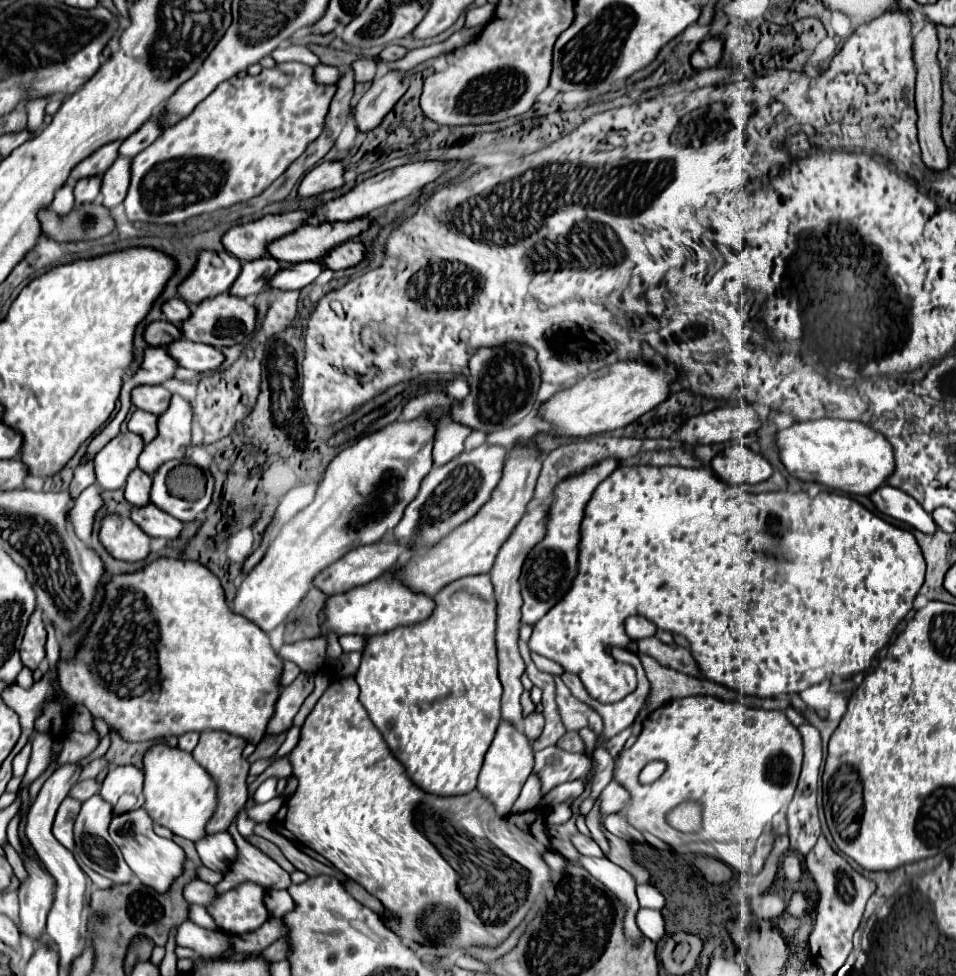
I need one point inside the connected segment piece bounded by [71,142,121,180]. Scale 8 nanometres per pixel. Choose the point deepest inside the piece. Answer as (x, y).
(96, 165)

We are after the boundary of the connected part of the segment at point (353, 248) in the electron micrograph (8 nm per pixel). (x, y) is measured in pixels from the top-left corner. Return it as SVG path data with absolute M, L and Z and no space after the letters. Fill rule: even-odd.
M345 242L337 248L333 248L333 252L329 256L323 258L323 264L331 270L345 270L345 268L351 268L351 266L357 266L363 258L365 258L367 250L363 246L363 242Z

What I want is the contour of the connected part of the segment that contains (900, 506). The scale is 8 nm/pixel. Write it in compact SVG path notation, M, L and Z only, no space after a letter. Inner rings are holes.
M879 486L871 496L873 504L877 506L879 512L897 518L901 522L907 522L909 526L921 530L921 532L935 532L935 522L933 518L913 500L909 494L893 488L893 486Z

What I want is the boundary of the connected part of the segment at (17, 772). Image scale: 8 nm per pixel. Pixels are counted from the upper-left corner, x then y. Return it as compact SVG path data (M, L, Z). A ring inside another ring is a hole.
M27 742L27 744L23 746L23 750L21 750L21 752L15 756L15 760L13 760L13 776L23 778L25 770L27 770L27 764L29 764L29 758L31 758L31 744Z

